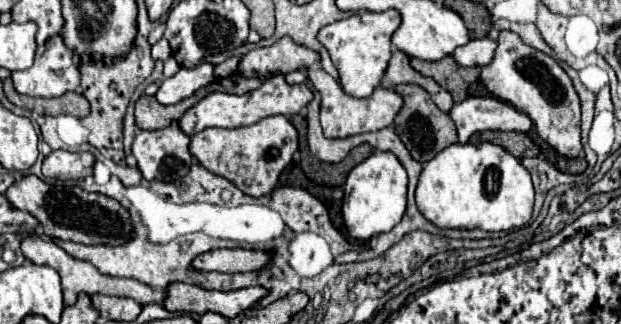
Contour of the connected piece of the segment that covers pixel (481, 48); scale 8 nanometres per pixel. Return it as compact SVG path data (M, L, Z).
M480 38L480 40L470 40L468 44L460 46L454 52L454 60L460 66L486 66L494 58L498 44L490 38Z

